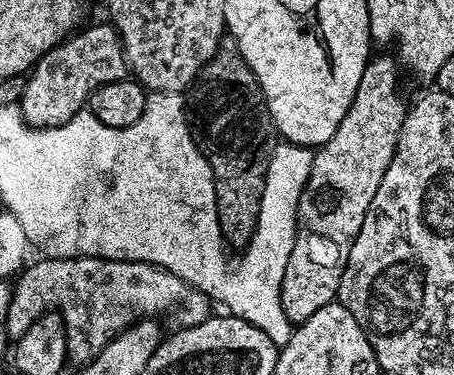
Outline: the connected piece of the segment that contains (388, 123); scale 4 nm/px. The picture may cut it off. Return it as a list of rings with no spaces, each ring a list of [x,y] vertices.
[[[375,54],[360,77],[360,85],[356,85],[356,97],[352,97],[352,105],[348,105],[344,121],[340,121],[340,125],[336,125],[336,133],[332,133],[332,137],[328,137],[328,141],[313,152],[308,181],[298,202],[298,228],[294,234],[292,253],[288,257],[288,269],[284,269],[284,281],[280,287],[284,313],[291,324],[308,321],[316,309],[324,309],[324,305],[337,300],[340,281],[348,265],[348,253],[352,253],[352,245],[360,233],[360,225],[364,225],[368,205],[372,205],[372,197],[376,197],[376,189],[380,189],[384,173],[388,173],[388,165],[392,165],[402,123],[406,119],[408,99],[406,103],[402,96],[398,71],[400,64],[393,54]]]

